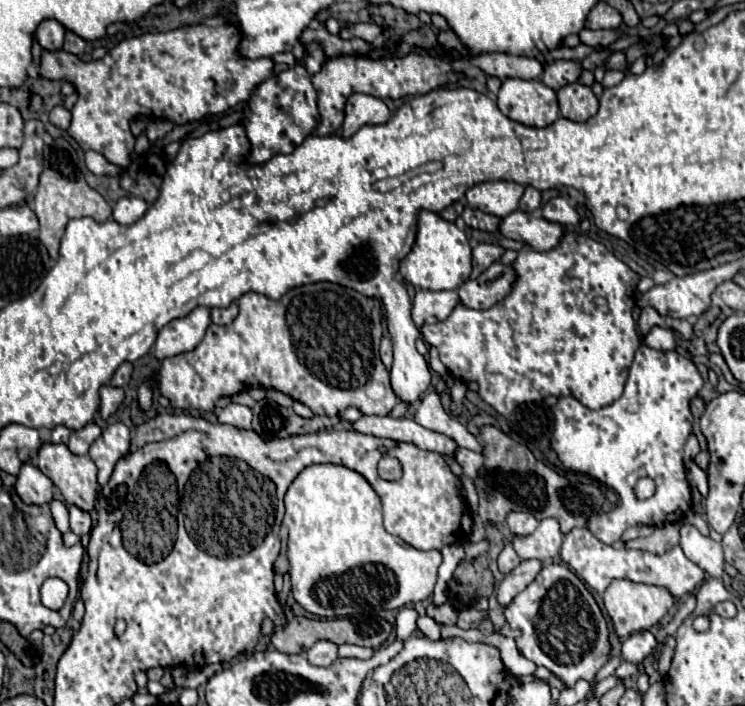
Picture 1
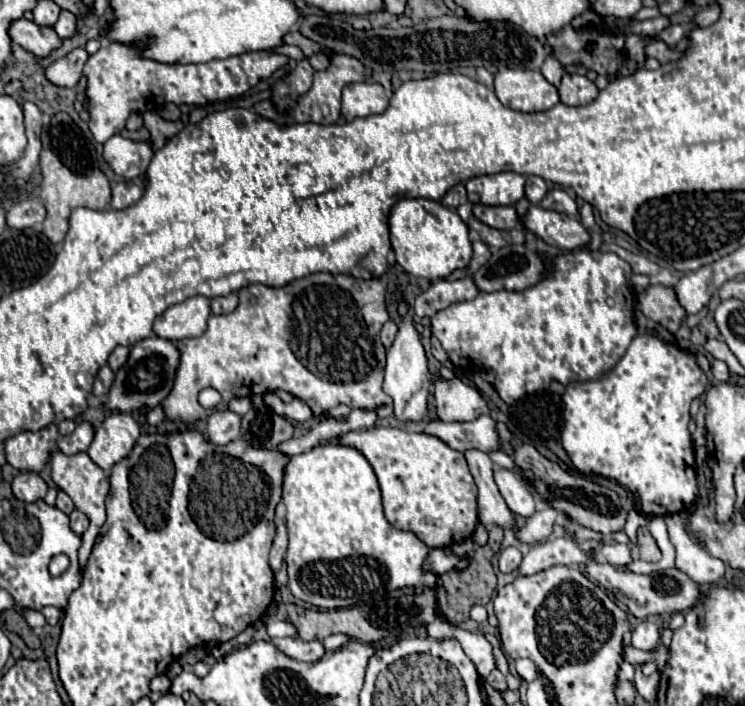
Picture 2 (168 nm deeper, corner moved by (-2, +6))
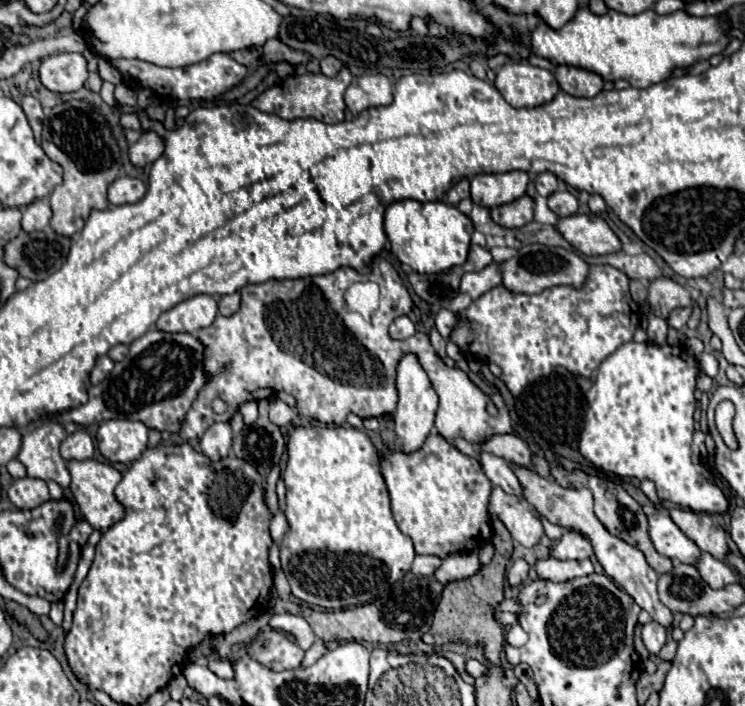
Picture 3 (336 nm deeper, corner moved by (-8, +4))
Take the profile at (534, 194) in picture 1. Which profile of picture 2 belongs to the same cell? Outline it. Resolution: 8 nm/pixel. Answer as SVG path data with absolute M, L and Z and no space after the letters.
M536 175L526 177L526 199L532 205L538 205L542 201L542 197L546 195L546 191L548 191L548 187L542 177L536 177Z

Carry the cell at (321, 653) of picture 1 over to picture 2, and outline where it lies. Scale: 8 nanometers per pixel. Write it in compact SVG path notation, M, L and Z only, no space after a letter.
M286 637L286 639L272 639L272 643L288 657L298 661L318 661L326 653L322 641L302 641Z

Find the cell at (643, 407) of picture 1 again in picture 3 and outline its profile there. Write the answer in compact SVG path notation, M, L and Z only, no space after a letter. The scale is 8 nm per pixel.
M634 341L624 343L600 363L594 385L586 393L588 411L584 419L584 431L580 437L580 453L596 467L608 473L634 479L652 479L662 501L672 501L696 513L726 513L728 501L724 493L718 485L710 483L704 477L704 469L694 461L692 453L696 377L698 365L686 347Z

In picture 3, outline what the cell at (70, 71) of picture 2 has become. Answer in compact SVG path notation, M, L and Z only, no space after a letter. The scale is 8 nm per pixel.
M56 53L40 63L40 81L50 91L78 91L86 79L88 63L82 53Z

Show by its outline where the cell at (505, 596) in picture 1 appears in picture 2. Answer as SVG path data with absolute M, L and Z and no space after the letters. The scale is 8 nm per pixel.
M560 537L530 547L530 551L524 555L518 567L518 575L534 575L552 565L580 565L586 561L588 555L582 549L578 549L574 539Z

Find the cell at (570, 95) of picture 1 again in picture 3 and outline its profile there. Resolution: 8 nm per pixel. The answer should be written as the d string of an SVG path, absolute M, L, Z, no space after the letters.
M558 65L554 69L554 75L560 87L574 97L594 97L602 91L602 77L594 71L588 71L582 67Z

